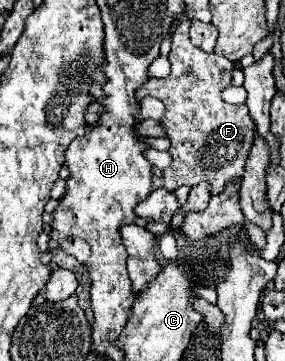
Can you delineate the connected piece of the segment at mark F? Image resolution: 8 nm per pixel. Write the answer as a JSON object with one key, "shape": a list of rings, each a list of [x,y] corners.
{"shape":[[[182,16],[172,36],[172,50],[168,60],[172,62],[170,76],[162,80],[148,80],[142,90],[148,90],[154,98],[166,104],[166,116],[162,126],[170,138],[172,166],[164,170],[164,188],[174,192],[178,186],[202,181],[208,184],[226,184],[234,174],[244,172],[246,156],[254,144],[256,124],[248,114],[248,106],[232,106],[222,100],[222,90],[230,84],[234,64],[218,54],[206,54],[190,42],[188,36],[190,18]]]}

